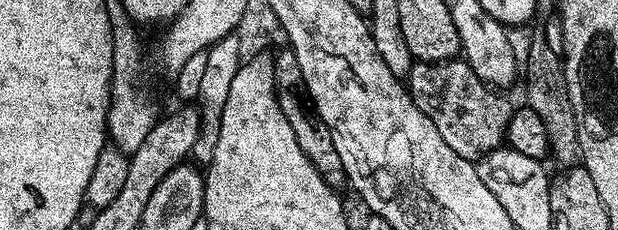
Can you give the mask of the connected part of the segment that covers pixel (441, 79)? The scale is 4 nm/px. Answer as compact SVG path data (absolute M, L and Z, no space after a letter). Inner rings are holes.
M463 58L444 59L441 63L413 62L406 86L414 105L434 121L438 133L442 133L442 141L446 141L454 153L479 161L505 142L514 103L504 96L507 94L483 83Z

